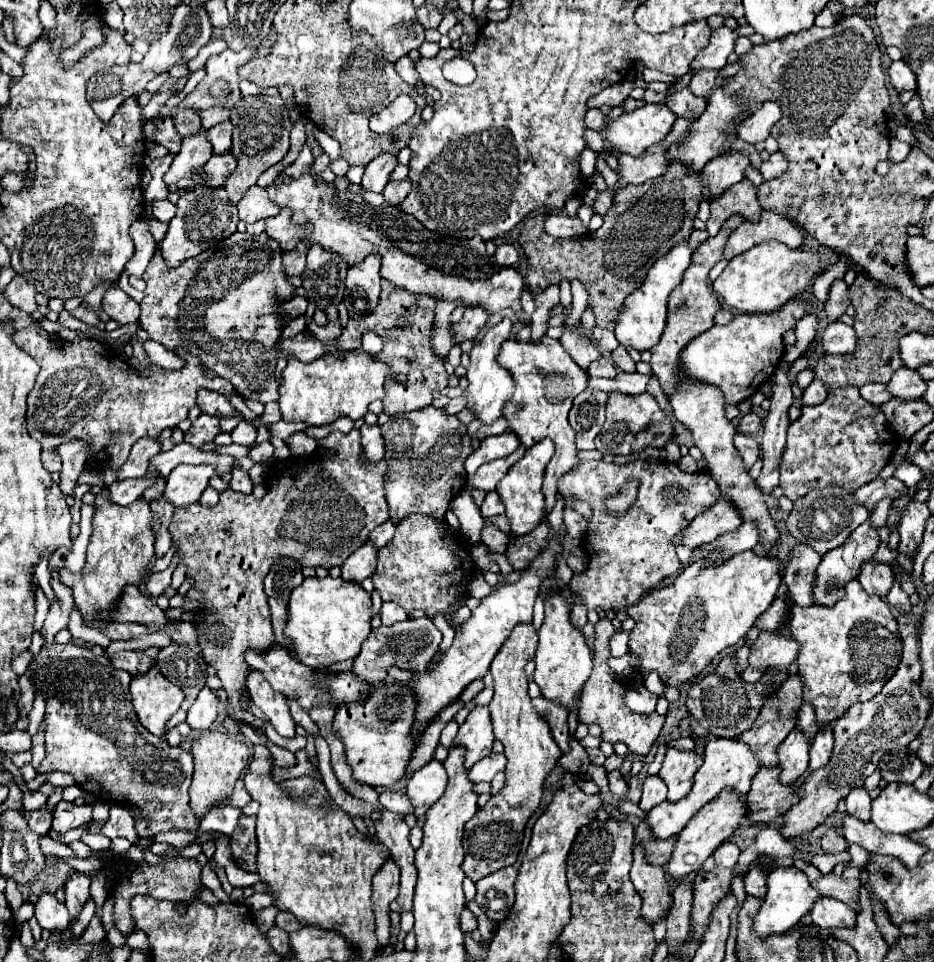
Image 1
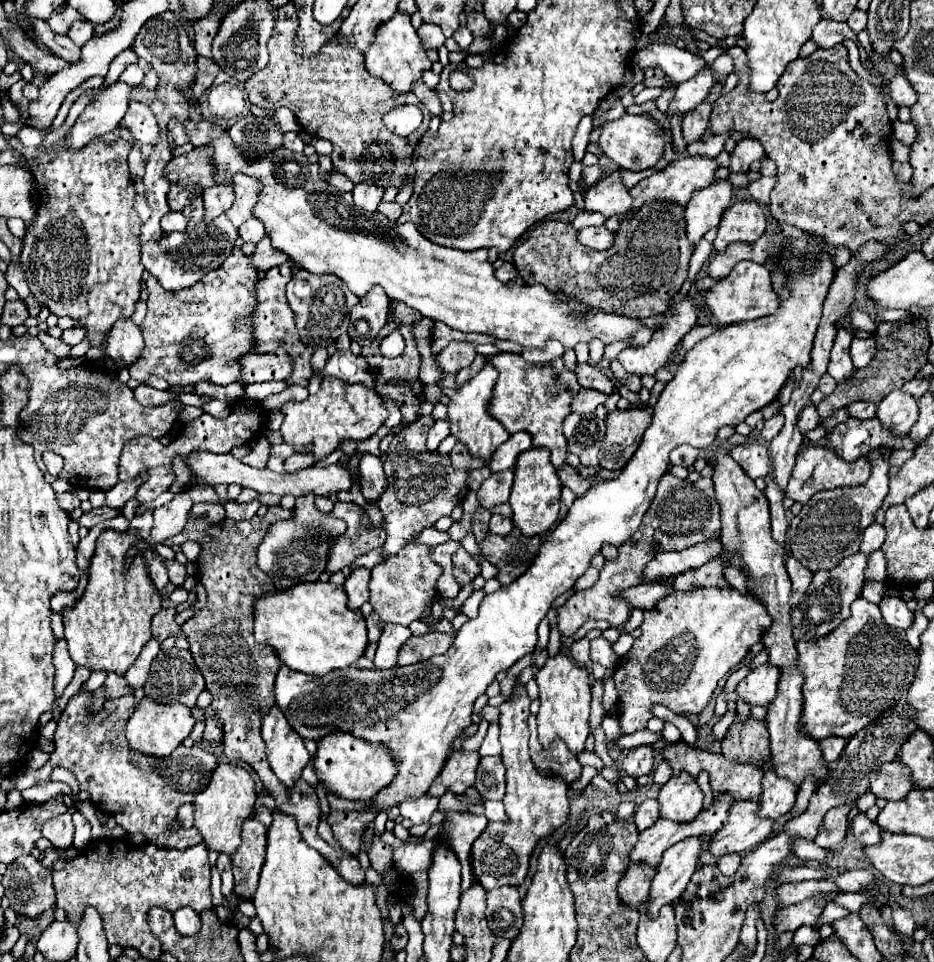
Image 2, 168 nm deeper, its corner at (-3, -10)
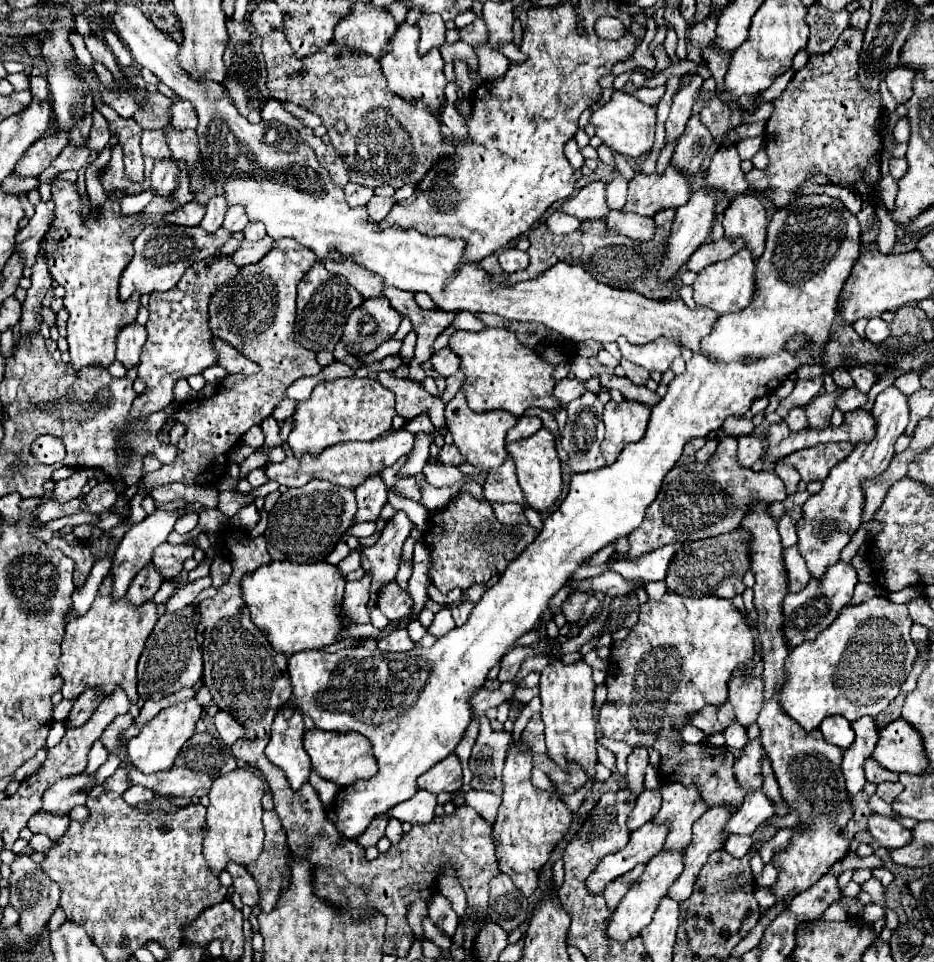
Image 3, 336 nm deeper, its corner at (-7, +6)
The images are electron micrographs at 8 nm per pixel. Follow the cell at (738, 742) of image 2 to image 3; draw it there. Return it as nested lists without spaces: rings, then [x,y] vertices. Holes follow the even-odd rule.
[[[759,738],[749,740],[745,750],[741,750],[741,756],[735,760],[735,778],[747,788],[749,792],[755,792],[755,788],[761,788],[761,758],[763,758],[763,746]]]

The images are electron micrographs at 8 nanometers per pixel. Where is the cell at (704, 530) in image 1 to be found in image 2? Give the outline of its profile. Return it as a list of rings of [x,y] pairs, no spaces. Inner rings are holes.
[[[721,538],[703,542],[703,544],[693,544],[691,548],[685,548],[681,552],[659,552],[655,560],[651,560],[645,566],[645,582],[671,578],[685,570],[699,568],[707,560],[713,560],[713,556],[717,558],[721,552],[723,552]]]

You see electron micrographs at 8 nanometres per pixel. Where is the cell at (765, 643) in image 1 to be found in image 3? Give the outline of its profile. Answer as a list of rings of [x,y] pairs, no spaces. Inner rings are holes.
[[[733,676],[729,680],[729,702],[735,708],[735,718],[743,728],[757,722],[759,710],[763,706],[763,680]]]

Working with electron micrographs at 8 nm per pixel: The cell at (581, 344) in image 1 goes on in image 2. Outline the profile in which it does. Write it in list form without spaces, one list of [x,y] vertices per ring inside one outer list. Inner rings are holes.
[[[577,362],[575,374],[577,374],[577,380],[583,388],[595,388],[595,390],[601,390],[601,392],[607,392],[607,394],[611,394],[613,388],[615,388],[613,380],[597,364]]]

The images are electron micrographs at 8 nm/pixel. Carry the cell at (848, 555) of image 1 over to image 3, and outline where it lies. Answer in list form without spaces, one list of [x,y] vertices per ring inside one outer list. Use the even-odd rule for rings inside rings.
[[[837,562],[831,566],[821,580],[811,580],[801,592],[787,594],[783,600],[783,638],[787,640],[789,648],[795,648],[803,642],[811,642],[813,636],[823,632],[835,616],[841,612],[841,608],[851,600],[853,588],[857,584],[857,574],[851,564]]]

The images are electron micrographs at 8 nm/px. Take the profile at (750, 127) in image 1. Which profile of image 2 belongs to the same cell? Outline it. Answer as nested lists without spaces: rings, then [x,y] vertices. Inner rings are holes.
[[[743,138],[737,148],[731,152],[731,172],[747,172],[751,162],[761,160],[765,156],[763,152],[763,144],[759,144],[759,140],[755,138]]]

